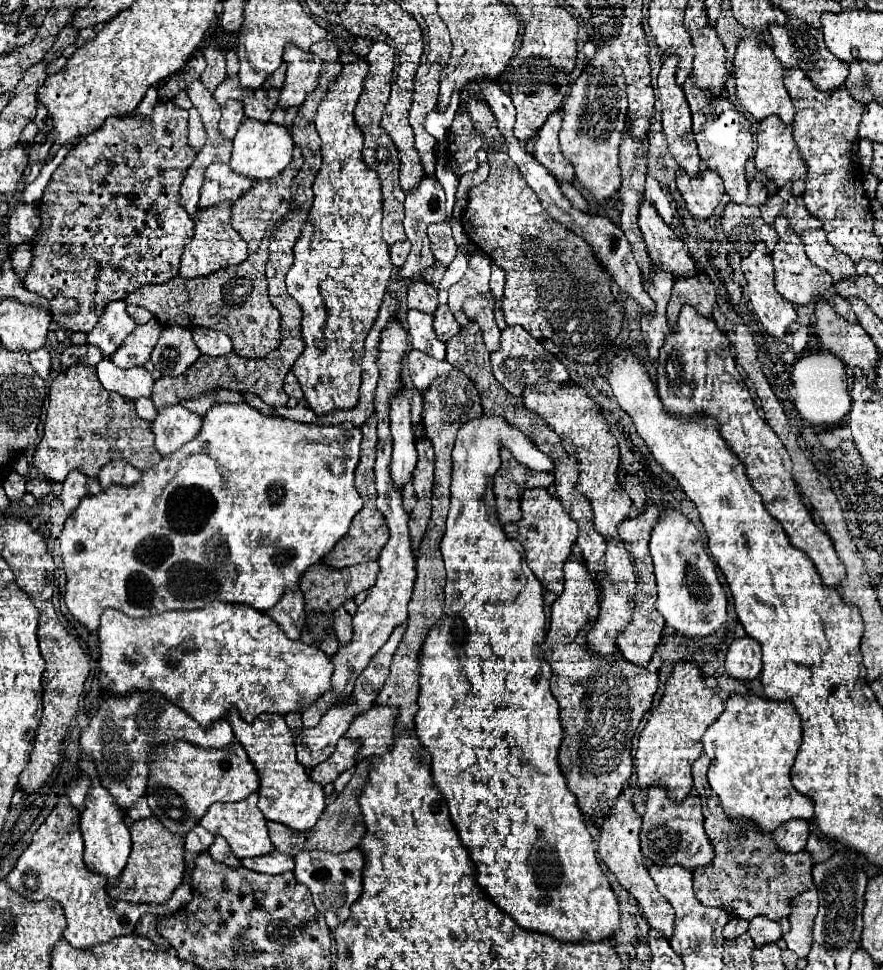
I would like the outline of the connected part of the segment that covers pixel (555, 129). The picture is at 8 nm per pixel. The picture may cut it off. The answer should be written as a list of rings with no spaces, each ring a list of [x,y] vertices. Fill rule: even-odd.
[[[554,112],[546,124],[538,132],[538,140],[534,146],[534,158],[554,176],[560,184],[572,184],[574,180],[574,168],[560,152],[558,144],[558,132],[560,132],[562,116],[560,112]]]

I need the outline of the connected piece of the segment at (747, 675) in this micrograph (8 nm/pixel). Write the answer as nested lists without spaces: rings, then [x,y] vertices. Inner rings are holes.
[[[744,636],[740,640],[734,640],[728,648],[726,654],[726,674],[736,678],[736,680],[754,680],[760,674],[762,666],[762,654],[760,654],[760,644],[750,638]]]

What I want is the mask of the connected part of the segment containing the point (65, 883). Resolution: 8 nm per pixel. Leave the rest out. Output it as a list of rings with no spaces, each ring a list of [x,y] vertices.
[[[60,798],[46,822],[36,830],[32,836],[32,842],[28,848],[22,852],[18,858],[14,870],[6,876],[6,882],[10,890],[18,892],[26,900],[46,900],[54,898],[62,904],[64,914],[66,914],[66,930],[64,938],[80,950],[88,950],[92,946],[104,944],[116,936],[128,936],[134,932],[136,922],[144,914],[162,914],[170,916],[178,912],[182,906],[190,902],[194,896],[190,884],[180,884],[172,898],[164,904],[132,904],[132,902],[122,902],[122,900],[112,900],[106,892],[106,884],[98,874],[90,874],[84,866],[82,852],[84,852],[84,842],[82,834],[78,828],[78,812],[66,802],[66,798]]]

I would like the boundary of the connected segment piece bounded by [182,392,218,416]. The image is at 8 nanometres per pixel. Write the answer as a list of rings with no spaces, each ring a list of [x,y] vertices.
[[[210,392],[210,394],[202,394],[200,398],[194,398],[194,400],[184,400],[182,406],[188,408],[188,410],[192,410],[192,412],[196,412],[198,416],[204,416],[208,412],[208,408],[218,402],[216,398],[218,398],[216,392]]]

